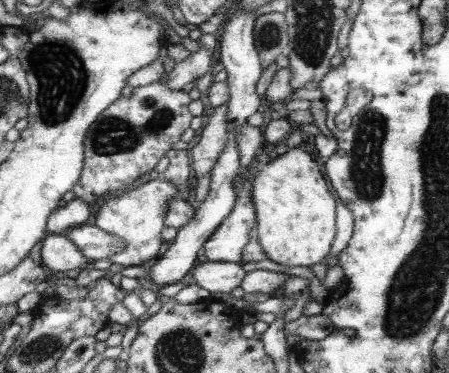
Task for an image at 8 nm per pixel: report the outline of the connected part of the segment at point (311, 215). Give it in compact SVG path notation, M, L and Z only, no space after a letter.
M302 147L288 149L267 164L257 164L253 170L250 197L256 213L255 237L267 258L284 267L322 263L323 257L331 253L333 237L338 233L338 229L335 229L337 199L325 179L326 175L319 169L319 163L311 157L311 151L307 153Z

